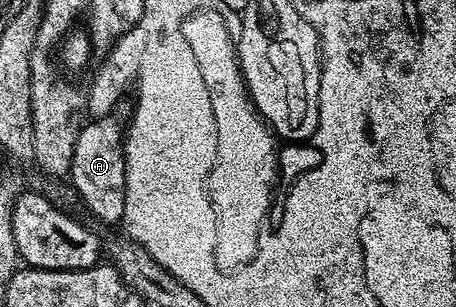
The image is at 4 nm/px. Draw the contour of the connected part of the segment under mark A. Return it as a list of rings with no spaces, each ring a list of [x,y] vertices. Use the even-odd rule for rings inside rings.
[[[97,116],[86,121],[79,132],[79,140],[75,140],[75,152],[71,160],[68,181],[73,181],[81,202],[101,222],[121,222],[125,211],[125,148],[123,145],[123,126],[113,116]]]

